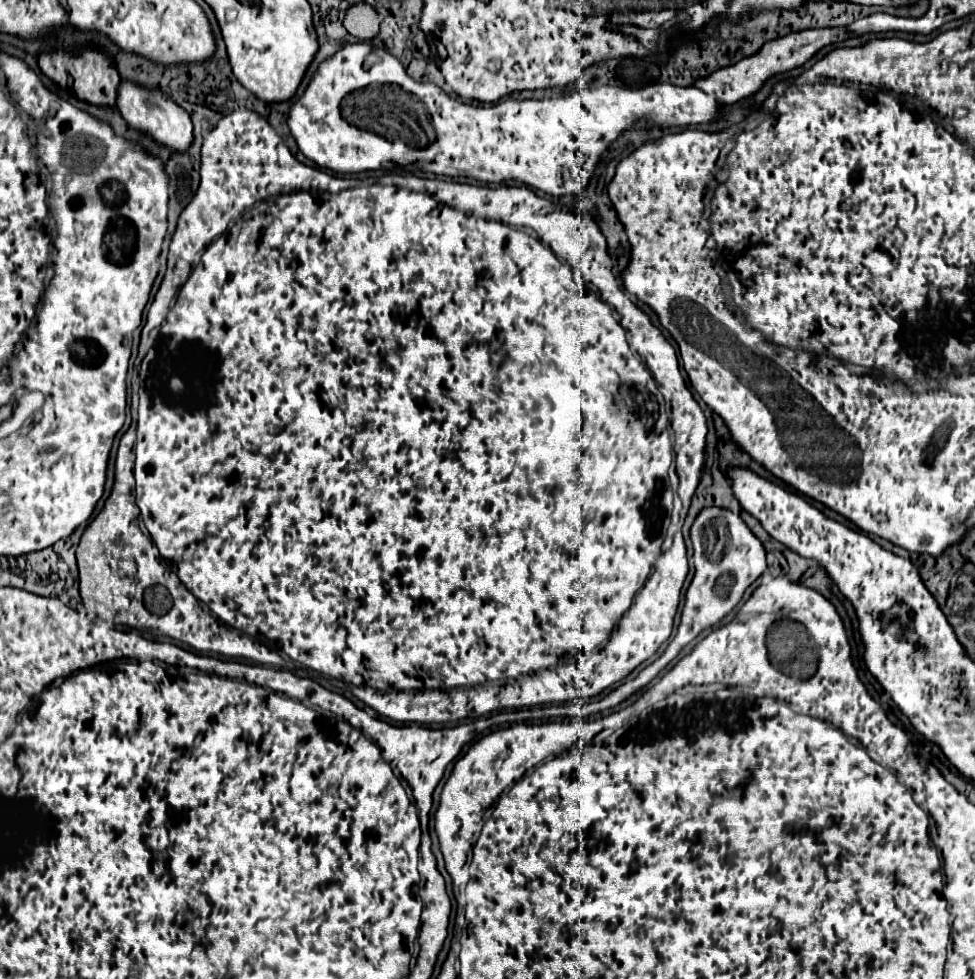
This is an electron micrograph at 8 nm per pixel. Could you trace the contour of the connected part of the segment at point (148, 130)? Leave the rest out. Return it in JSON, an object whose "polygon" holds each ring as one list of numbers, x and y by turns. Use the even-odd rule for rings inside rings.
{"polygon":[[123,81,119,87,117,109,131,129,149,135,155,143,169,147,171,153,183,153,191,147,191,141,193,141,191,119,189,119,187,111,183,111,179,105,175,105,175,101,171,101,167,95,157,93,157,91,153,93,143,87,139,89,139,85,135,85,131,81]]}

